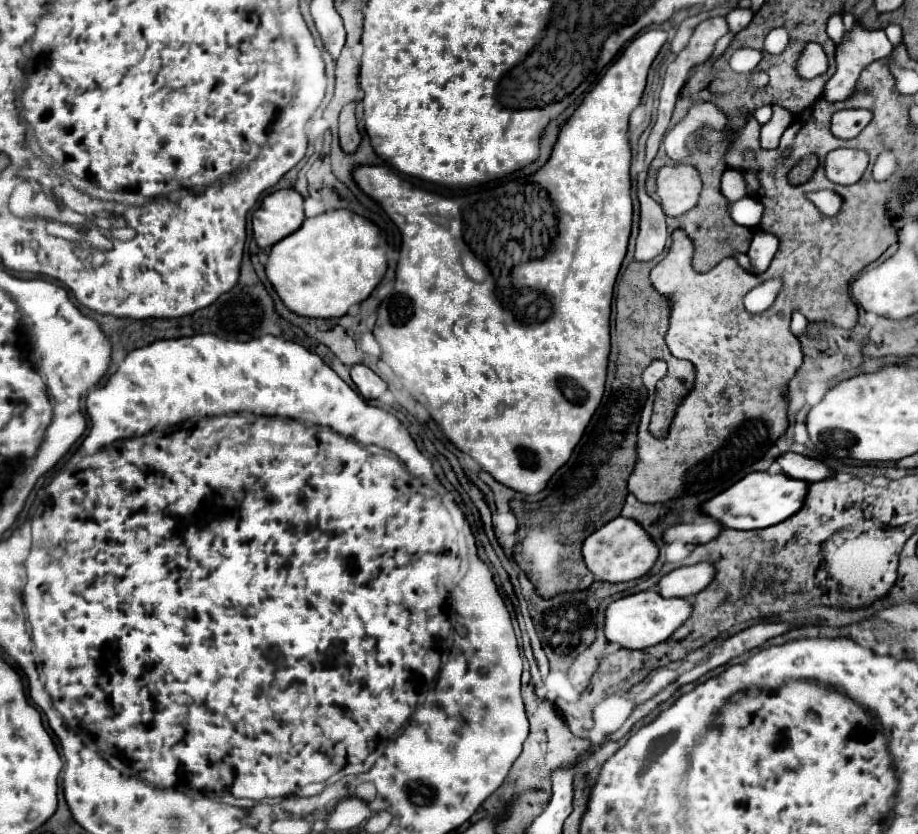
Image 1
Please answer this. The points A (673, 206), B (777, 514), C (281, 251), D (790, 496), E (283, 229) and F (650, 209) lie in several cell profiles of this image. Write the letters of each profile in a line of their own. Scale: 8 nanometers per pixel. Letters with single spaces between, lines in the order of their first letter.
A
B D
C
E
F

